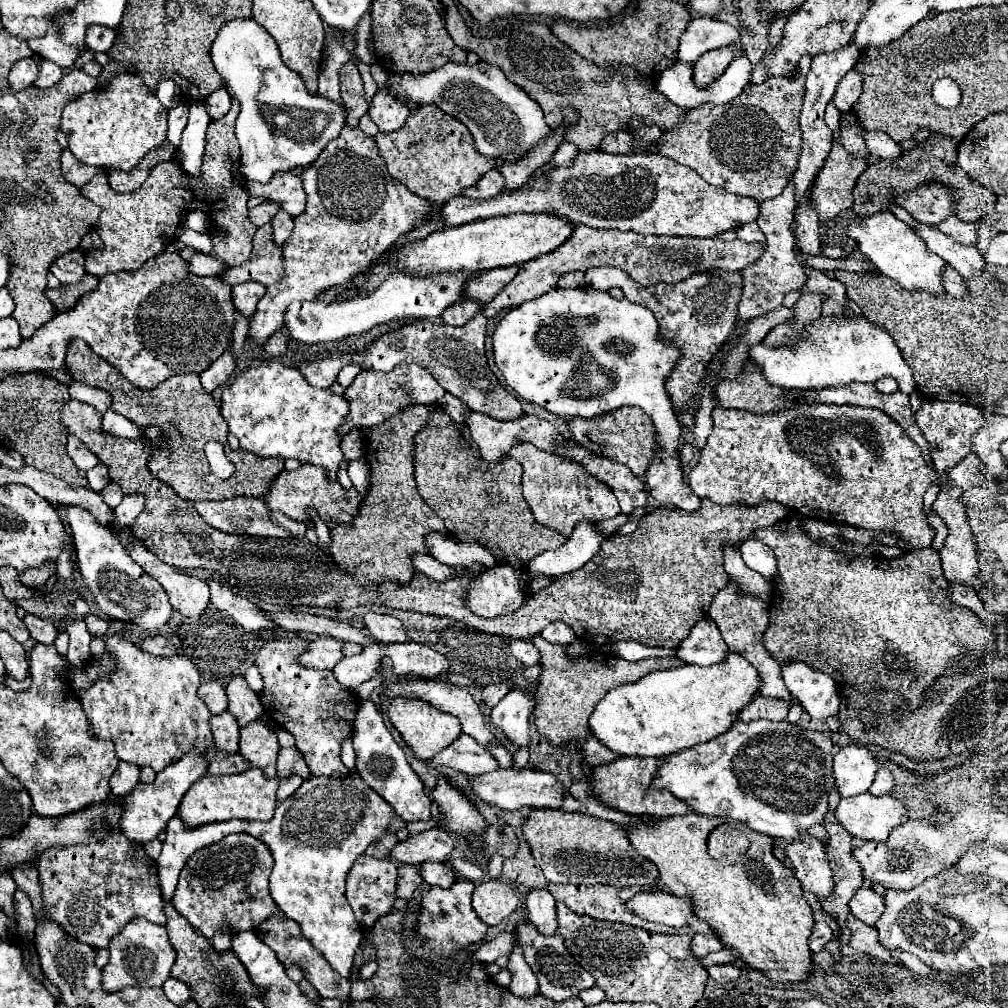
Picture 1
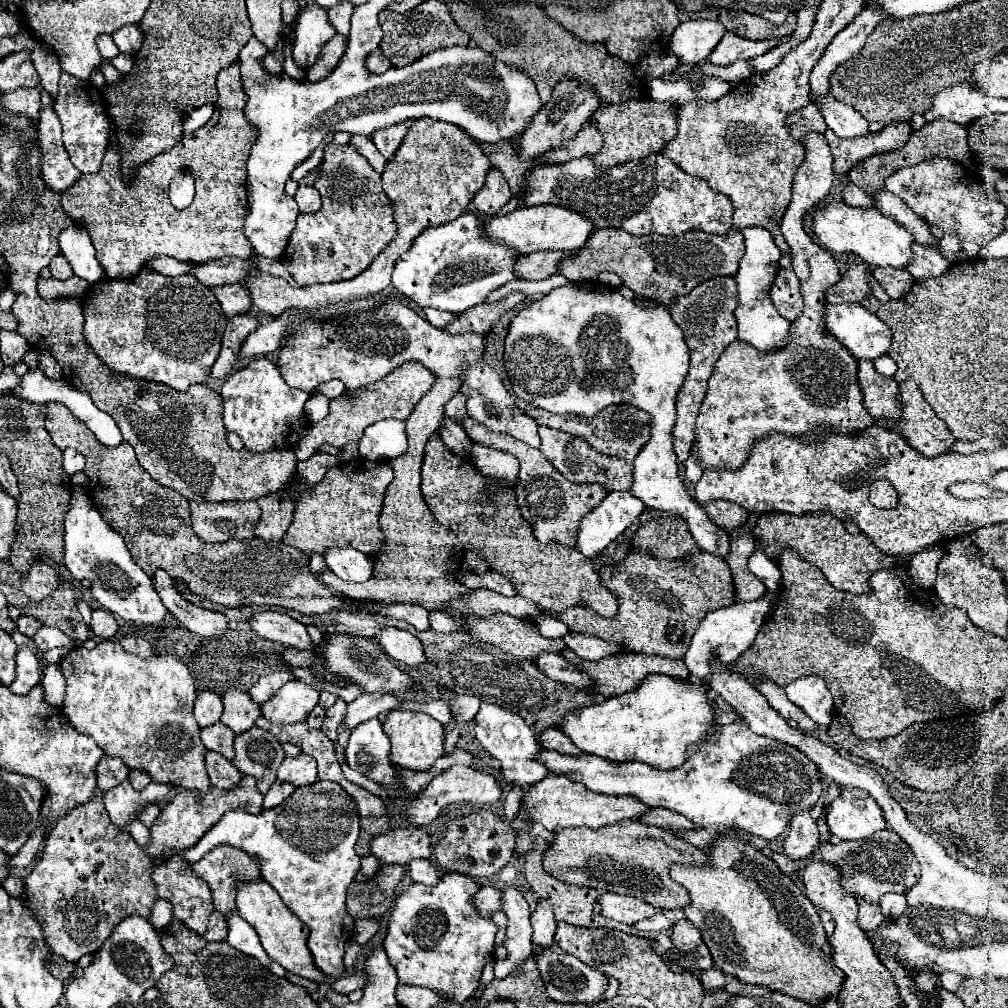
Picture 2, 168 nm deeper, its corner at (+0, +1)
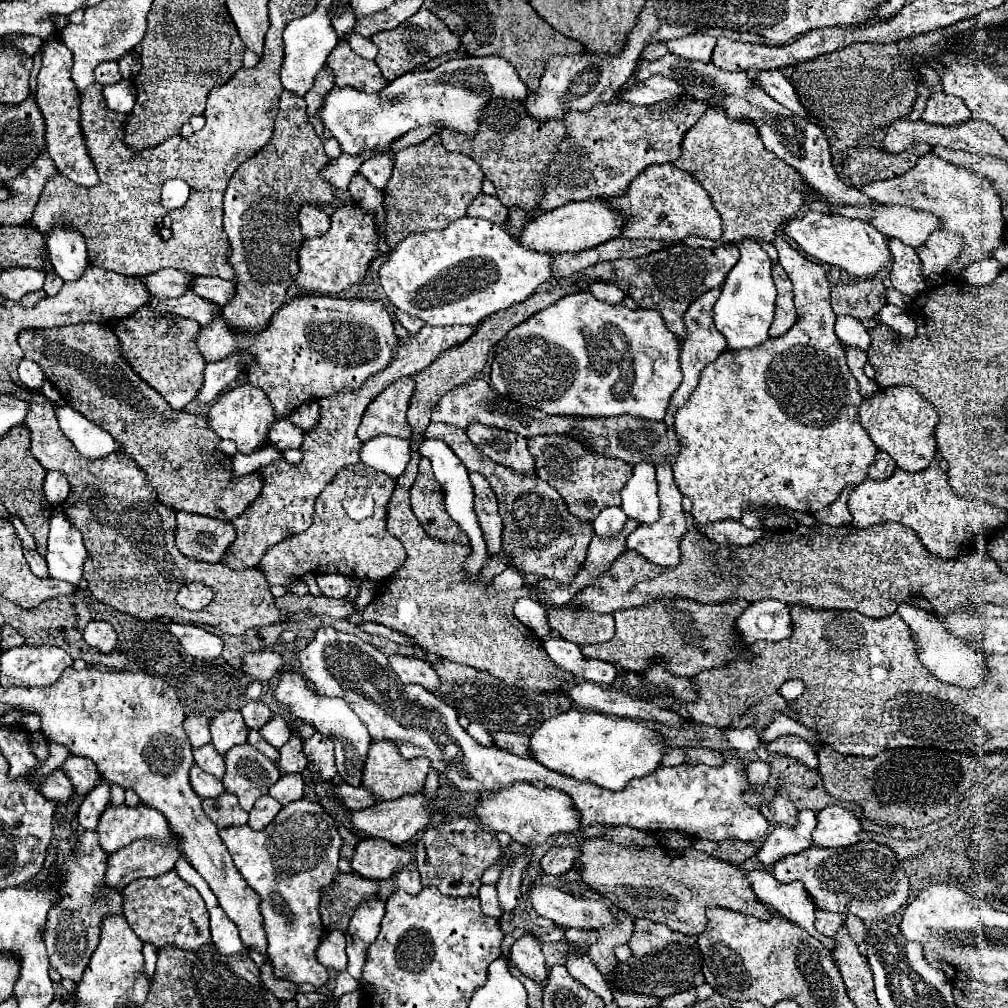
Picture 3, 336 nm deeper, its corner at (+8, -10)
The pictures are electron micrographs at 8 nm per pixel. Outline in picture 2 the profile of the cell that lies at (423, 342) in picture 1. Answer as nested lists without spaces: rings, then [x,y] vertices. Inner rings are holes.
[[[386,302],[376,310],[352,314],[346,318],[334,316],[322,322],[316,322],[312,318],[304,320],[304,324],[284,340],[284,346],[280,348],[278,368],[290,386],[304,392],[314,392],[322,382],[334,378],[342,380],[346,388],[360,388],[362,384],[382,380],[400,364],[416,360],[440,378],[462,380],[460,392],[466,396],[466,408],[470,418],[484,424],[492,432],[510,434],[516,440],[538,448],[538,422],[516,406],[516,400],[504,388],[500,376],[484,360],[484,352],[486,334],[450,334],[432,326],[412,308],[400,302]]]

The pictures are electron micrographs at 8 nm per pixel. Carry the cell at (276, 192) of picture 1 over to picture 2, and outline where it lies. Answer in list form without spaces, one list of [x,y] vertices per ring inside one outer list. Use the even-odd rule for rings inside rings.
[[[306,184],[298,186],[298,192],[296,192],[294,200],[298,202],[300,212],[316,212],[320,208],[320,204],[322,204],[320,202],[320,194],[316,192],[316,188],[306,186]]]

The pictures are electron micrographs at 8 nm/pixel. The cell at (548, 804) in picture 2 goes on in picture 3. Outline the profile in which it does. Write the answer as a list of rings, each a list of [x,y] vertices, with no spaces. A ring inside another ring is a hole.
[[[512,783],[510,787],[492,789],[488,799],[480,799],[474,817],[490,827],[494,833],[508,833],[514,841],[522,845],[538,845],[544,843],[546,837],[558,833],[570,833],[580,825],[580,817],[574,811],[574,803],[562,791],[552,787],[538,789],[530,783]]]

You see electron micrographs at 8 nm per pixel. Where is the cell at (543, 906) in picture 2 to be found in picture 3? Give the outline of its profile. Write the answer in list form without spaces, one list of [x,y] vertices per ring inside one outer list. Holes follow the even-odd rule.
[[[528,933],[522,939],[518,939],[510,949],[510,963],[520,973],[536,981],[538,985],[546,985],[548,981],[548,969],[544,965],[544,955],[540,951],[538,939]]]

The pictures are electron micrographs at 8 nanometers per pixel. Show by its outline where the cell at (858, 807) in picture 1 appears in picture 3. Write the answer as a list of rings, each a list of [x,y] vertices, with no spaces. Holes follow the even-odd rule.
[[[828,805],[816,815],[816,829],[812,833],[816,847],[848,847],[860,841],[860,821],[852,811],[840,805]]]

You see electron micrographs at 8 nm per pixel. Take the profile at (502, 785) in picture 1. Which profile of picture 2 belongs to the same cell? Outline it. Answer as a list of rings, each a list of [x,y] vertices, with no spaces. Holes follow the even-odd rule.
[[[452,766],[448,772],[436,776],[428,788],[424,788],[424,792],[418,794],[418,798],[406,808],[406,814],[410,816],[410,820],[418,826],[424,826],[424,824],[430,824],[438,814],[440,814],[440,808],[444,808],[446,804],[452,804],[452,802],[474,802],[474,804],[494,804],[502,798],[502,786],[500,782],[496,780],[494,774],[488,774],[488,772],[482,772],[482,770],[474,770],[474,768],[468,768],[468,766]]]

